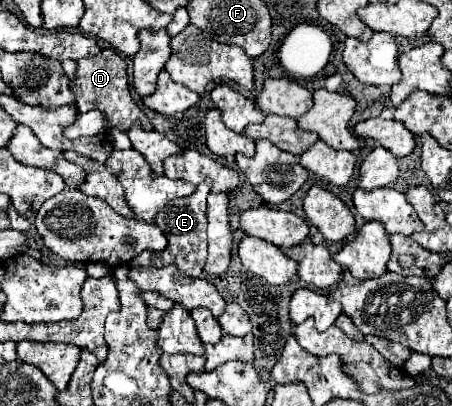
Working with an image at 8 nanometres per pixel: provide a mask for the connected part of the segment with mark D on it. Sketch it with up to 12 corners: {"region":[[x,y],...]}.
{"region":[[113,49],[79,59],[69,87],[79,113],[97,109],[127,131],[145,117]]}

